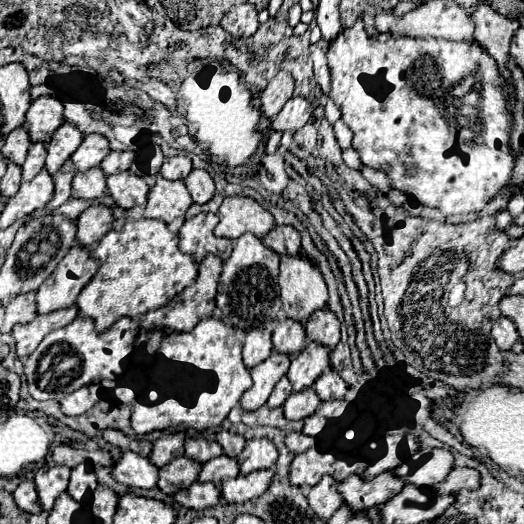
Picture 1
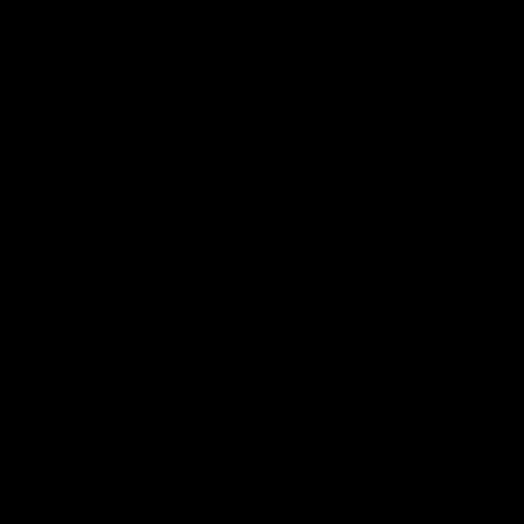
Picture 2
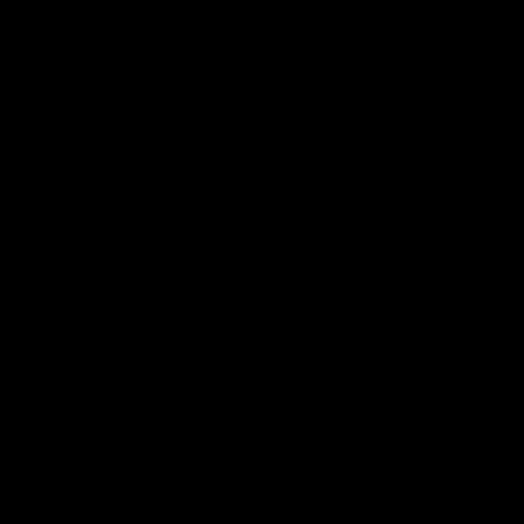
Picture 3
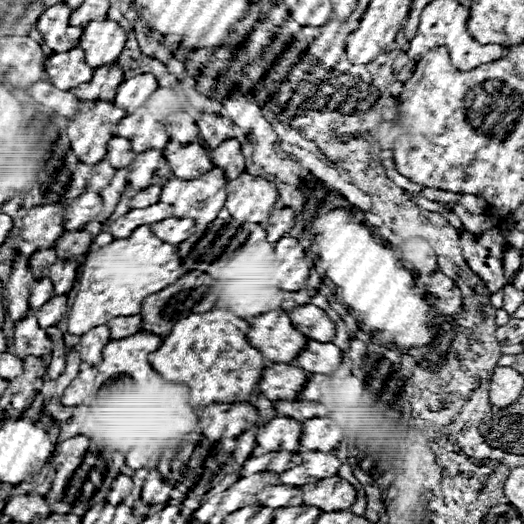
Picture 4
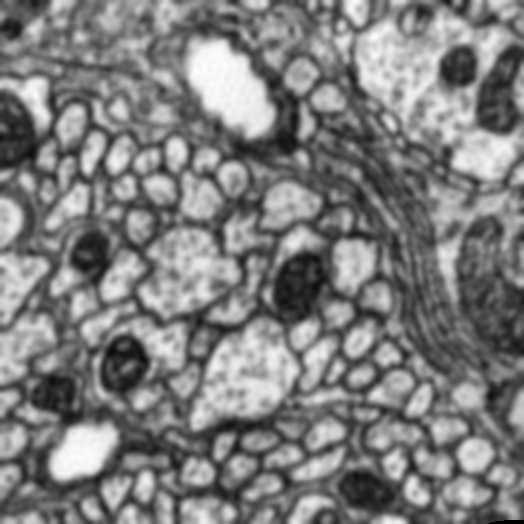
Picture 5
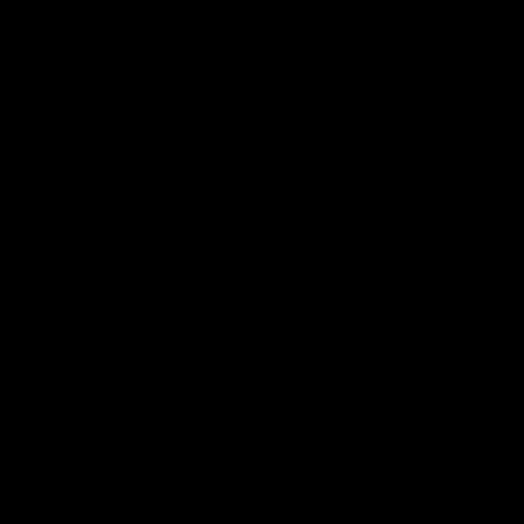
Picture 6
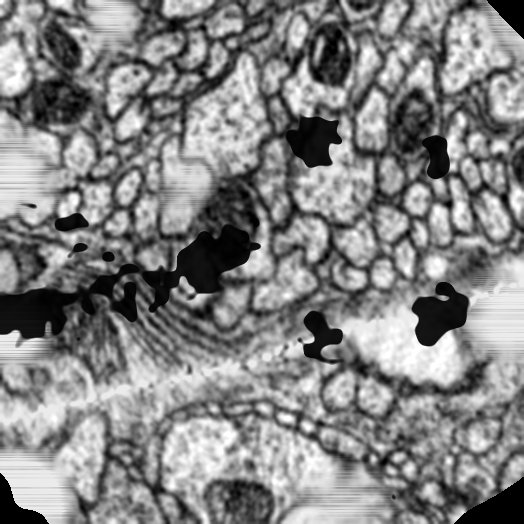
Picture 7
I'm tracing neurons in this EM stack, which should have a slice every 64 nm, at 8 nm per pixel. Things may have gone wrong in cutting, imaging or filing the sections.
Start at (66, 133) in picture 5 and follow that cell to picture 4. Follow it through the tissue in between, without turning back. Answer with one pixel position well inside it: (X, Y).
(333, 493)

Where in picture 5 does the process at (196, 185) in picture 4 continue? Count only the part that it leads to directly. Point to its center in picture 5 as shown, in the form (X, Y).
(338, 316)

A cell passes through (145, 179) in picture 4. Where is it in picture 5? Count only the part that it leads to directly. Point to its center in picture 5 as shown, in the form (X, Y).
(362, 376)

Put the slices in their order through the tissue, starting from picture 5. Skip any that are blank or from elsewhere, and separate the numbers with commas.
5, 1, 7, 4

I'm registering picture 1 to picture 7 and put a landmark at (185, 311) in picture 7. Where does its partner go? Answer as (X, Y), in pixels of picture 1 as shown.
(318, 276)

